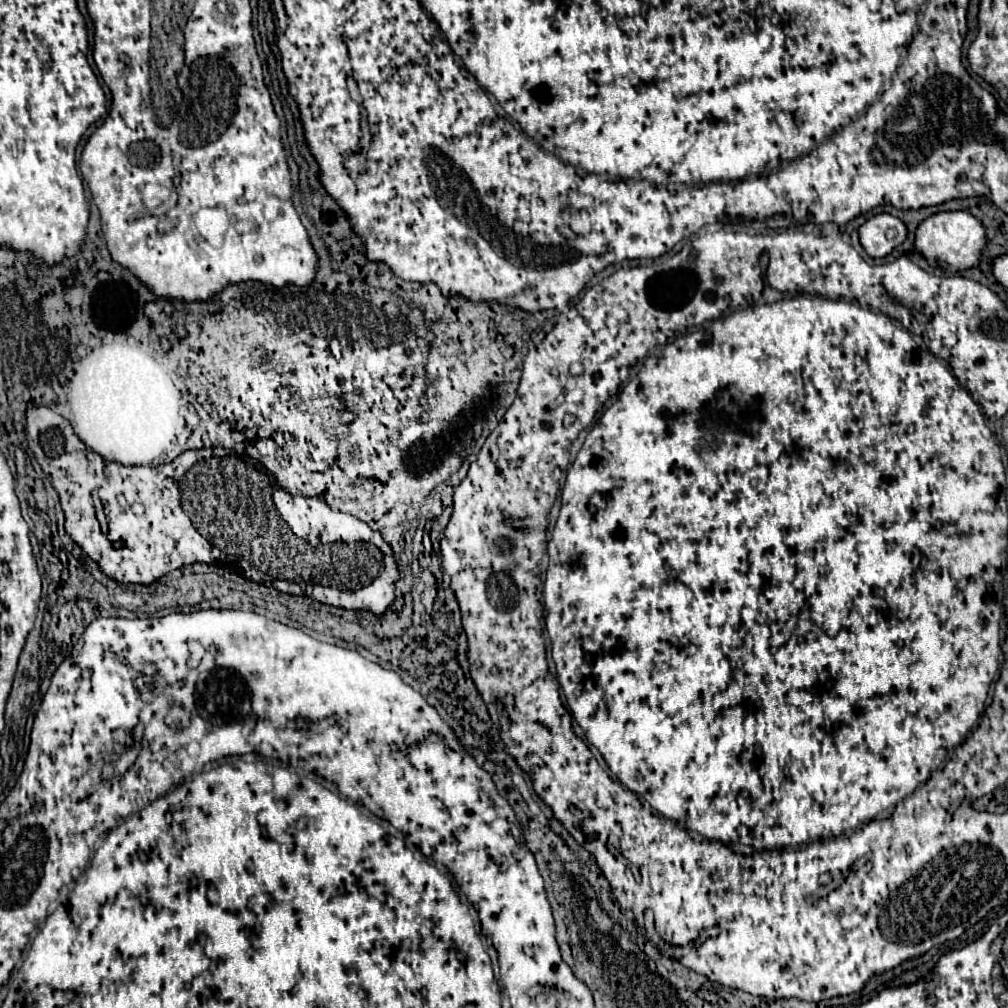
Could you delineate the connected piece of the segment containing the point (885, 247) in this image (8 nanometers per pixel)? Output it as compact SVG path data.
M879 213L859 227L859 241L869 257L885 257L907 237L903 221L889 213Z

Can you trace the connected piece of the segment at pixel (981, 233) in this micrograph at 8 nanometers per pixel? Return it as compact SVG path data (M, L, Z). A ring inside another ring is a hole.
M949 211L949 213L935 213L921 221L915 229L915 249L929 261L929 265L939 267L939 259L943 263L943 271L955 273L969 267L975 267L981 259L981 251L985 247L985 229L983 225L965 211Z

